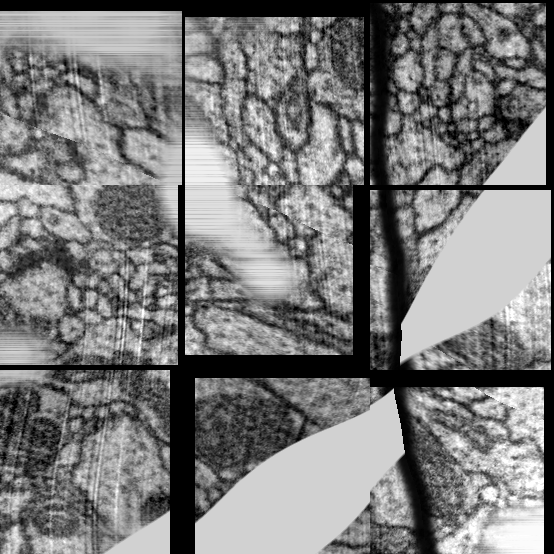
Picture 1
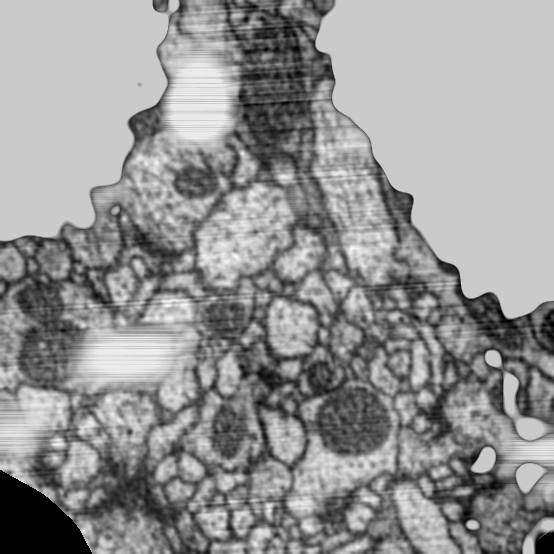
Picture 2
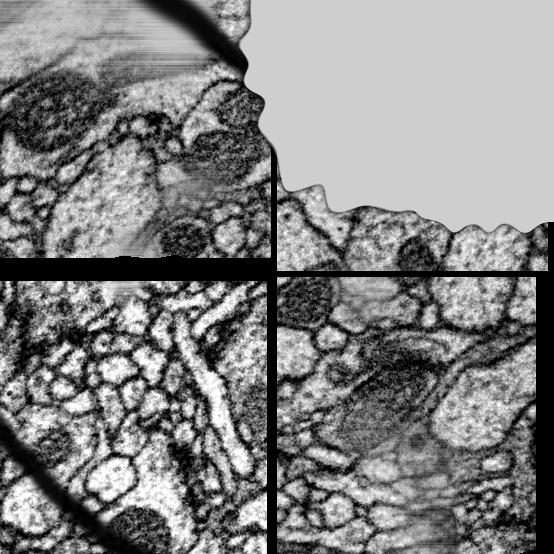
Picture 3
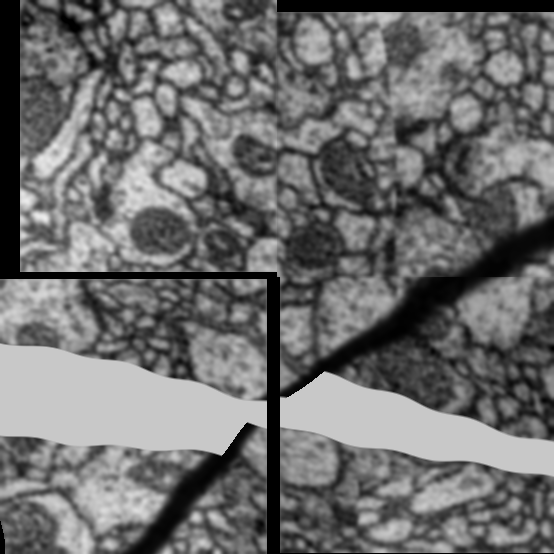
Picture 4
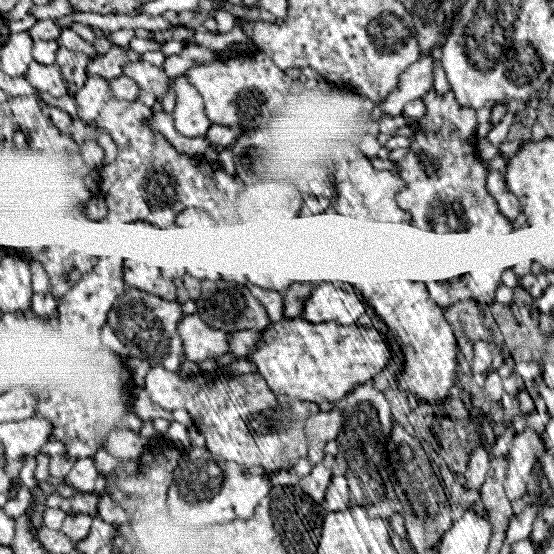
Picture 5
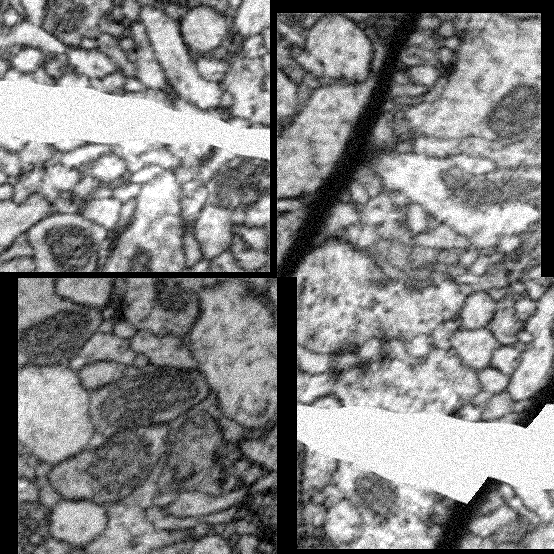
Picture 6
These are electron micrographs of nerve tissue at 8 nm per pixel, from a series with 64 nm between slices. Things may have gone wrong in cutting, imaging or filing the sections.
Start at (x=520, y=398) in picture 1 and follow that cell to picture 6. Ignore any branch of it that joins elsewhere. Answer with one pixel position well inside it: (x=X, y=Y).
(x=50, y=414)

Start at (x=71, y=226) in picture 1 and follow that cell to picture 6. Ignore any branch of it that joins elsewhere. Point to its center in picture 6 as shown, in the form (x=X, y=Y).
(x=500, y=97)

